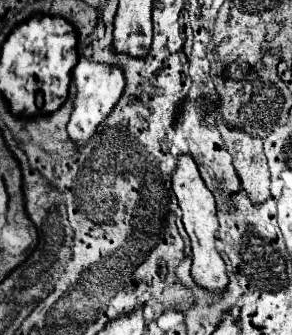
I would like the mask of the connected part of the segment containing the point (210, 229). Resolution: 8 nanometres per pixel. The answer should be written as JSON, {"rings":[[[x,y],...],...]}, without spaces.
{"rings":[[[180,154],[178,156],[178,164],[176,170],[172,172],[172,190],[178,198],[178,204],[182,208],[182,222],[184,228],[192,240],[192,276],[194,280],[212,290],[226,290],[228,284],[228,276],[226,276],[226,268],[224,268],[224,260],[220,256],[220,252],[214,246],[216,240],[216,230],[218,230],[218,220],[216,220],[216,202],[212,192],[204,186],[204,180],[200,178],[200,172],[196,168],[196,162],[192,162],[190,154]]]}

